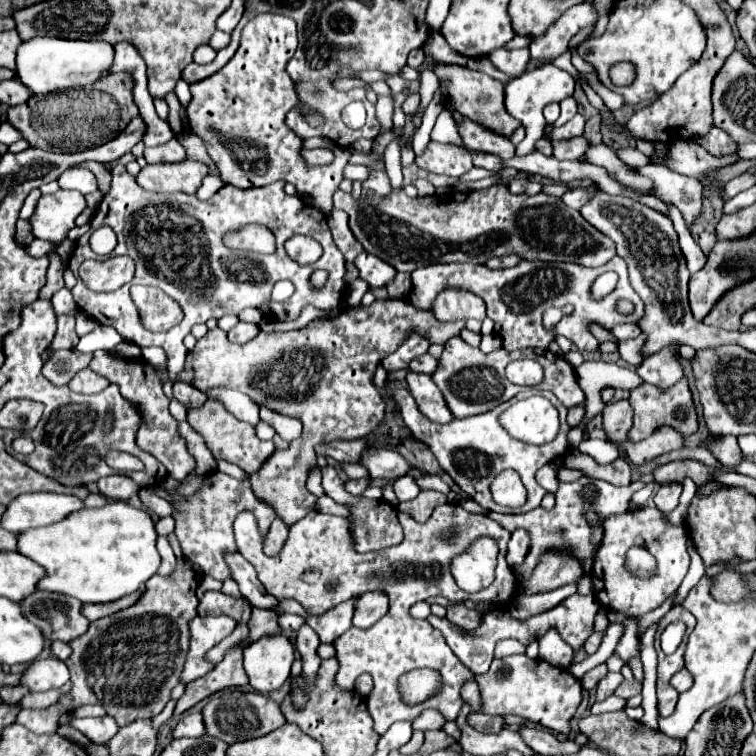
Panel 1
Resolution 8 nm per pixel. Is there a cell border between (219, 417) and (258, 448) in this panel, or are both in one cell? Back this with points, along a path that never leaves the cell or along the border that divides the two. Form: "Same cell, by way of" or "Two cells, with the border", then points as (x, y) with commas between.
Same cell, by way of (241, 429)

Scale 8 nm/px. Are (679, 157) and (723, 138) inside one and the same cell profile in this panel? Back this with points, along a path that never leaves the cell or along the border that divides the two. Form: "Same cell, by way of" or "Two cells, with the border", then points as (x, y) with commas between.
Two cells, with the border (690, 139), (692, 143), (697, 143), (699, 147), (702, 147), (707, 153), (710, 153), (713, 156), (731, 155), (734, 150)

